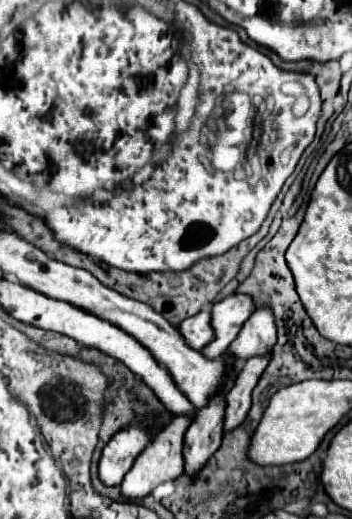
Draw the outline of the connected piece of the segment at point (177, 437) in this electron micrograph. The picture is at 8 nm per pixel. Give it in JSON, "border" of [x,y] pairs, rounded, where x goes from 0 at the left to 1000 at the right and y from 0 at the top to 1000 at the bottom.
{"border":[[[494,803],[494,811],[432,850],[398,881],[381,888],[381,900],[358,911],[347,934],[341,934],[341,954],[352,965],[386,965],[432,954],[438,938],[472,931],[472,927],[500,927],[517,908],[523,908],[523,888],[517,888],[517,854],[523,854],[523,834],[534,827],[540,811],[534,803]]]}

